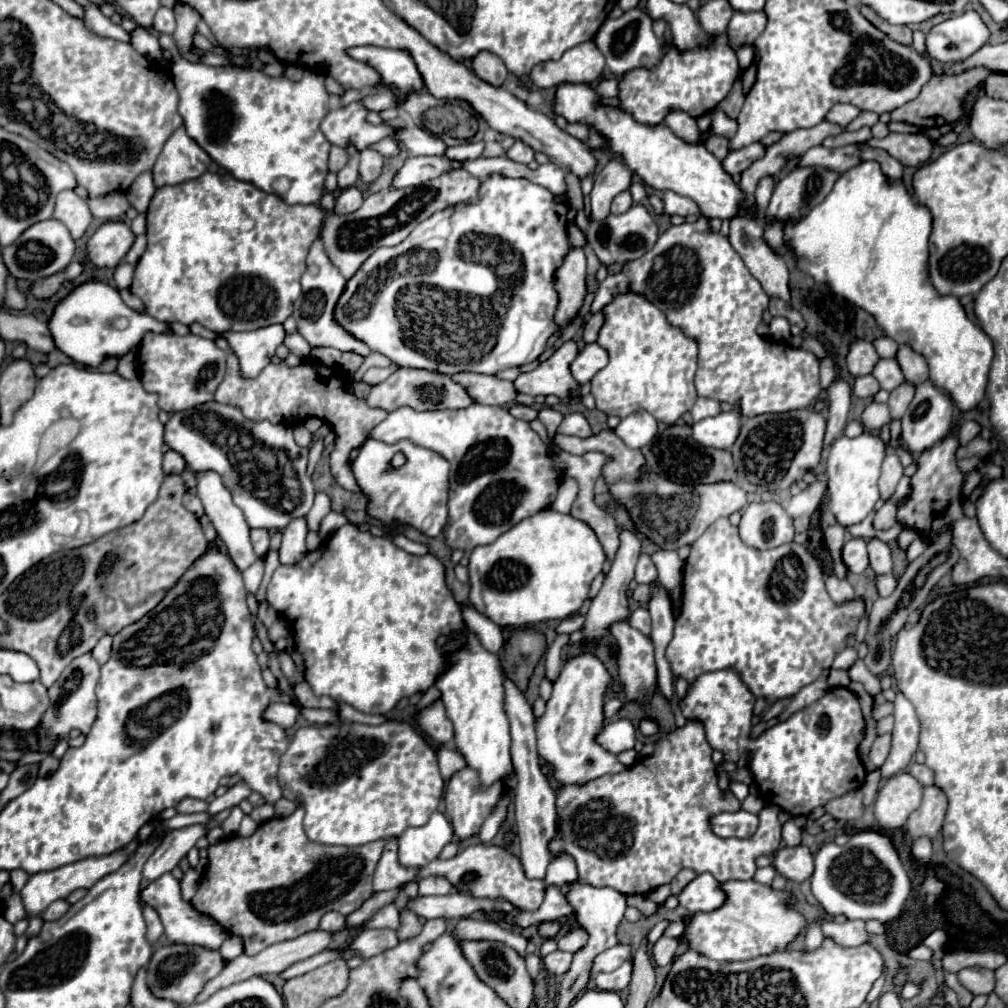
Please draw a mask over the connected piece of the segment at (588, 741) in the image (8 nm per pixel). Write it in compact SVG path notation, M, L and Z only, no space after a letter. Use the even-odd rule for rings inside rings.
M583 650L563 664L559 678L553 682L553 692L551 698L547 700L545 714L535 720L537 752L539 752L539 738L549 740L551 752L563 758L563 762L555 764L555 768L561 770L563 776L575 784L585 784L603 774L615 774L625 768L615 754L607 752L597 742L597 736L603 730L605 722L603 698L611 682L613 676L599 660L599 656L589 650Z

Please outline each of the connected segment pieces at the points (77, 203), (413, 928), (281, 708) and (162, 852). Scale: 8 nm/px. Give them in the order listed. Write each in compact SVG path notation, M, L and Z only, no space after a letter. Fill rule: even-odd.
M73 190L59 192L53 218L63 222L75 240L79 240L85 234L89 222L93 220L89 206Z
M407 910L401 912L399 922L401 922L399 928L397 928L399 940L407 940L407 938L411 938L411 936L417 936L417 934L421 932L421 928L423 928L423 924L419 922L419 918L417 918L413 912L407 912Z
M269 702L269 706L263 710L261 718L265 722L273 722L277 726L281 726L283 730L291 728L297 720L297 708L293 704L285 704L285 702Z
M197 824L197 826L185 826L179 830L171 830L167 832L167 836L163 838L163 844L151 854L151 858L145 862L143 866L143 878L141 878L141 890L157 880L161 874L171 872L179 860L195 846L195 842L205 836L205 824Z

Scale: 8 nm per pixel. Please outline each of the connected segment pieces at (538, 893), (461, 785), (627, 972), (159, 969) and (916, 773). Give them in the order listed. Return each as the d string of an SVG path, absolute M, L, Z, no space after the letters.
M471 844L451 860L433 860L419 872L417 880L431 874L445 876L463 894L471 894L475 898L503 898L531 912L541 906L547 888L543 880L529 880L525 876L521 860L515 854L511 854L505 846L493 846L493 844Z
M471 768L455 772L445 788L447 816L453 824L455 836L465 840L479 832L483 820L491 814L503 796L503 784L495 784L487 792L479 792L479 780Z
M625 962L621 964L617 970L605 974L605 972L599 972L595 976L595 986L599 990L613 990L613 992L621 992L623 988L627 988L631 980L631 962Z
M167 944L153 952L151 962L147 966L147 986L157 998L171 1000L175 1004L191 1004L195 996L203 990L205 982L215 978L225 966L225 960L219 952L211 952L199 946L185 946L185 944Z
M913 762L913 764L907 768L907 772L909 772L913 778L917 778L921 786L931 786L931 784L933 784L933 772L931 772L925 764L915 764L915 762Z

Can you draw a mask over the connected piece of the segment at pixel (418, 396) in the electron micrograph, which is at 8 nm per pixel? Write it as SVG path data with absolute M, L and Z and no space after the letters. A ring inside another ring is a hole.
M399 368L385 382L371 388L367 404L371 408L383 408L387 412L393 412L395 408L399 408L403 404L407 404L415 410L435 410L435 408L455 408L457 410L457 408L467 408L469 404L473 404L473 400L471 400L471 396L467 396L467 392L459 384L455 384L445 374L437 374L437 372L429 372L429 370Z

